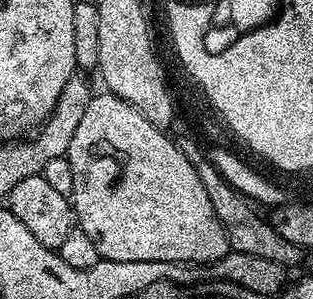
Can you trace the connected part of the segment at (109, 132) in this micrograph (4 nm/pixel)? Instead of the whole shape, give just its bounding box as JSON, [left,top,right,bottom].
[67,93,231,263]

